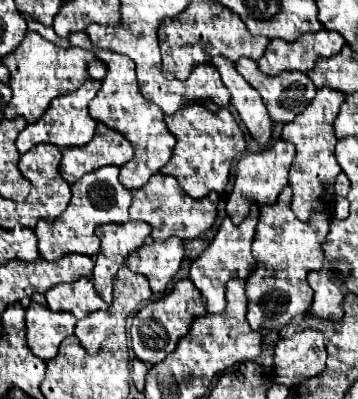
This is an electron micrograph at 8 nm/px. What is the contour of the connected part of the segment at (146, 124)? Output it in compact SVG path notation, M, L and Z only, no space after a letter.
M74 32L68 40L72 42L72 46L80 46L80 48L88 48L96 52L96 58L102 60L108 68L106 78L102 80L102 88L98 90L94 100L88 104L88 112L96 122L102 122L108 128L120 132L134 146L134 158L120 168L120 182L128 190L140 190L150 180L150 176L154 176L156 172L164 168L164 164L168 164L172 156L172 148L176 146L176 138L172 136L172 132L168 130L164 122L164 112L140 94L134 64L128 56L108 52L102 48L92 48L92 42L88 40L86 32Z

